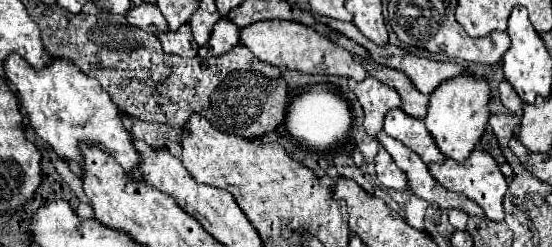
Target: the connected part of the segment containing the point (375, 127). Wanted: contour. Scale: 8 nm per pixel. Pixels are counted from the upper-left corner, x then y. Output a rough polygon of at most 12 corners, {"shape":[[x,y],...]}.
{"shape":[[367,77],[349,79],[363,107],[363,129],[375,137],[387,111],[399,107],[395,89]]}

